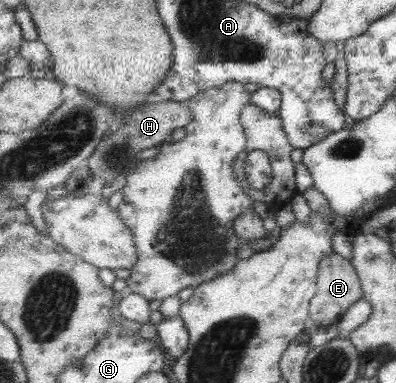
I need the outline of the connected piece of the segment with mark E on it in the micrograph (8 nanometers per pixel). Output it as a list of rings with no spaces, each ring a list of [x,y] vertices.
[[[333,253],[321,263],[320,273],[317,275],[317,295],[310,303],[310,322],[317,327],[341,323],[341,320],[349,312],[349,308],[364,297],[364,289],[357,274],[352,261],[343,259],[337,253]]]

